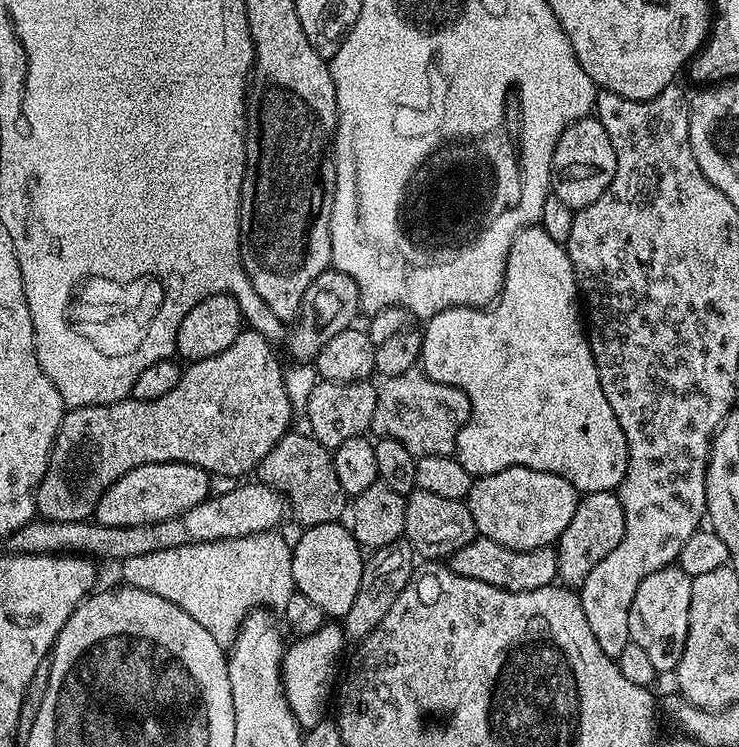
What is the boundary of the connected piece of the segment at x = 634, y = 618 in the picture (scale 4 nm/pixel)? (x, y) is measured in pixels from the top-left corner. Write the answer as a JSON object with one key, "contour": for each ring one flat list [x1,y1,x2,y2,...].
{"contour":[[669,566,642,578,642,586,638,586,634,602,630,602,630,641,642,646,657,674,671,673,682,658,690,626,691,589,692,577,686,574,686,570]]}

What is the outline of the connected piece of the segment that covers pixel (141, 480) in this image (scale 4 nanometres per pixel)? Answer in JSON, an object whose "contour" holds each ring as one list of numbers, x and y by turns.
{"contour":[[147,464,122,474,110,490,102,494,94,516,106,526,142,526,150,522,162,522,162,518,174,518,190,506,207,500,209,473,193,464]]}

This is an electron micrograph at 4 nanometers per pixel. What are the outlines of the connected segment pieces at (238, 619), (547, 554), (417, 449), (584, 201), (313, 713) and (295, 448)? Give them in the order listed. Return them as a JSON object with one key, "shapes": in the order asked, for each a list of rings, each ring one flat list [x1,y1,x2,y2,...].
{"shapes":[[[273,530,246,538,187,544,174,550,162,550,158,554,138,554,138,558,123,561,119,568,127,587,150,590,150,594,158,594,158,598,166,598,166,602,182,606,182,610,186,610,186,614,190,614,194,622,199,622,214,637,214,642,230,646,235,642,249,612,268,606,264,604,282,606,292,597,292,544,284,541,280,534]],[[477,538,462,546,462,550,458,550,450,557,450,567,466,578,498,586,507,592,525,592,538,590,557,579,558,558,556,549,552,546,534,550,514,550,493,540]],[[419,367,406,370,406,374,385,376,376,390,376,405,371,431,377,437,389,436,417,458,422,456,450,456,456,451,458,434,472,413,470,398,453,384,434,382]],[[585,118,566,126,554,146,552,159,551,195,562,198,566,206,574,210,590,206,610,186,616,169,614,146,610,142,610,134,595,118]],[[326,622,314,630,314,634,293,639,285,647,284,660,280,663,284,697,301,729,310,729,329,715,330,701,338,684,336,656,343,654,344,644,346,637,343,627,336,622]],[[290,430,262,458,258,469,258,480,261,484,269,484,280,493,286,501,290,516,304,528,313,528,319,524,335,524,346,512,346,497,338,482,338,474,334,474,332,452,323,448,311,434,304,436,297,430]]]}

